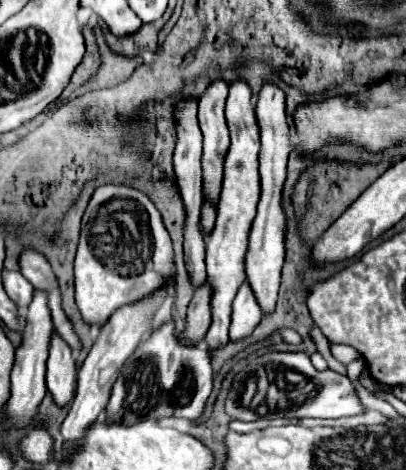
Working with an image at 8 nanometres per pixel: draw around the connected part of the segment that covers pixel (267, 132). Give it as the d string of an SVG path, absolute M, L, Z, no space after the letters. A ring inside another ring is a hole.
M264 83L258 93L256 103L256 119L262 133L262 149L260 149L260 203L258 213L252 223L248 251L246 251L246 277L258 297L258 303L264 313L276 307L278 287L280 287L280 271L286 253L286 215L282 207L282 187L286 181L286 163L292 149L292 129L286 121L286 93L274 85Z

